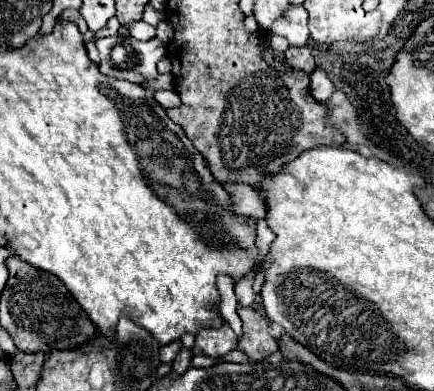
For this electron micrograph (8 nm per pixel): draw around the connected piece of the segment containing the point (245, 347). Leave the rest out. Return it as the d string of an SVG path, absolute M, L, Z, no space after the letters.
M238 308L242 318L242 336L238 338L236 350L248 354L250 360L262 360L262 350L276 352L278 344L268 332L268 320L252 308Z

